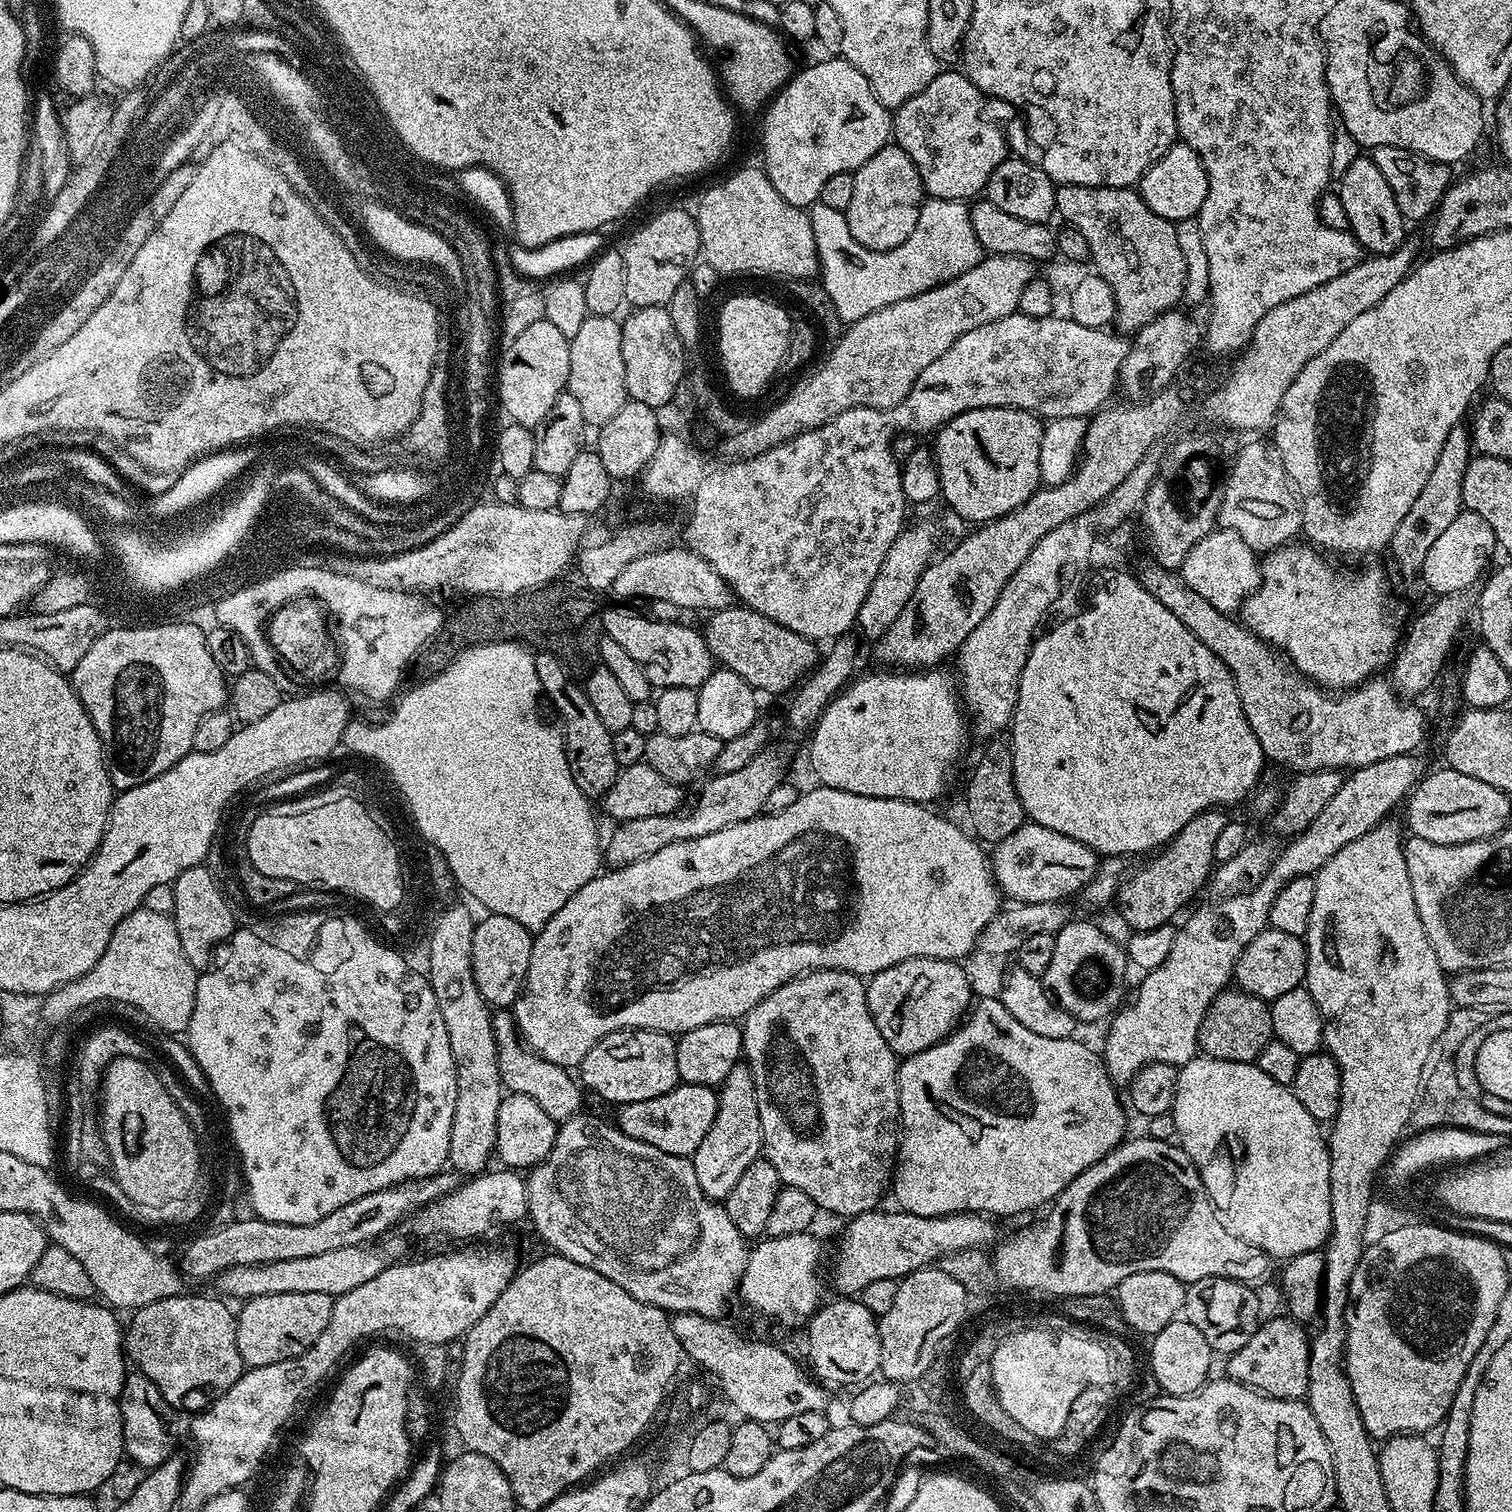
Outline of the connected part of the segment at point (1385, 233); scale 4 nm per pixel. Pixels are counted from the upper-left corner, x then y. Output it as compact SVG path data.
M1361 154L1352 163L1350 170L1346 170L1346 174L1339 177L1338 184L1342 207L1346 210L1346 218L1350 218L1350 231L1360 243L1361 249L1373 256L1389 256L1392 252L1397 252L1406 240L1404 236L1406 221L1398 210L1398 202L1394 202L1394 194L1390 194L1386 178L1382 178L1382 170L1378 170L1378 166L1374 166L1374 162L1367 155Z

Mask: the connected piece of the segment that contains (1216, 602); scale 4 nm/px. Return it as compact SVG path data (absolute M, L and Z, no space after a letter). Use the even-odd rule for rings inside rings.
M1217 527L1210 534L1206 534L1206 538L1202 538L1202 542L1198 542L1192 547L1190 554L1186 554L1186 562L1182 562L1178 571L1186 586L1193 588L1201 598L1206 598L1206 602L1210 602L1214 610L1229 614L1235 613L1235 608L1237 611L1247 596L1255 592L1262 583L1262 564L1257 553L1252 552L1250 546L1246 546L1246 542L1242 542L1242 538L1238 538L1238 534L1228 528Z

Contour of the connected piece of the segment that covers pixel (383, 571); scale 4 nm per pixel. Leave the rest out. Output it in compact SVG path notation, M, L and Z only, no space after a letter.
M477 502L468 512L462 514L460 520L454 522L446 531L434 538L429 544L422 545L420 548L410 549L409 552L398 553L395 556L386 556L383 558L360 558L355 561L355 575L364 580L368 580L378 587L392 589L401 589L411 593L429 594L428 592L465 592L465 597L475 598L477 596L516 596L520 592L529 592L532 588L540 588L549 582L556 582L561 579L560 576L568 567L573 567L578 553L581 551L580 535L584 532L585 517L571 516L555 508L550 510L526 510L521 504L497 504L495 502Z

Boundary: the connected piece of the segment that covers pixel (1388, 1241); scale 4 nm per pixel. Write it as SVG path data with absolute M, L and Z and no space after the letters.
M1417 1222L1403 1226L1402 1230L1391 1231L1384 1238L1365 1247L1362 1258L1358 1262L1358 1270L1354 1270L1354 1278L1350 1278L1348 1291L1348 1314L1346 1327L1348 1343L1344 1349L1344 1363L1350 1378L1350 1386L1354 1390L1354 1398L1358 1410L1362 1414L1362 1422L1373 1441L1385 1442L1394 1436L1405 1433L1428 1434L1432 1427L1443 1425L1448 1407L1454 1401L1455 1391L1462 1383L1467 1366L1474 1362L1474 1354L1486 1342L1486 1334L1490 1334L1490 1326L1494 1326L1494 1317L1498 1315L1498 1302L1502 1302L1502 1294L1506 1294L1506 1286L1510 1282L1508 1276L1508 1260L1504 1252L1492 1240L1483 1240L1480 1236L1467 1236L1464 1232L1451 1232L1448 1228L1439 1228L1436 1224Z

